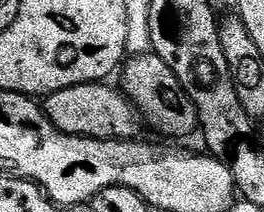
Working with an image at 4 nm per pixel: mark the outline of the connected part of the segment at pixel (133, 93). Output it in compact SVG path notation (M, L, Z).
M151 51L133 56L131 60L122 69L122 92L136 106L141 118L168 137L188 137L192 132L195 134L198 129L196 108L190 95L186 95L182 83L178 83L178 75L174 75L164 60Z

